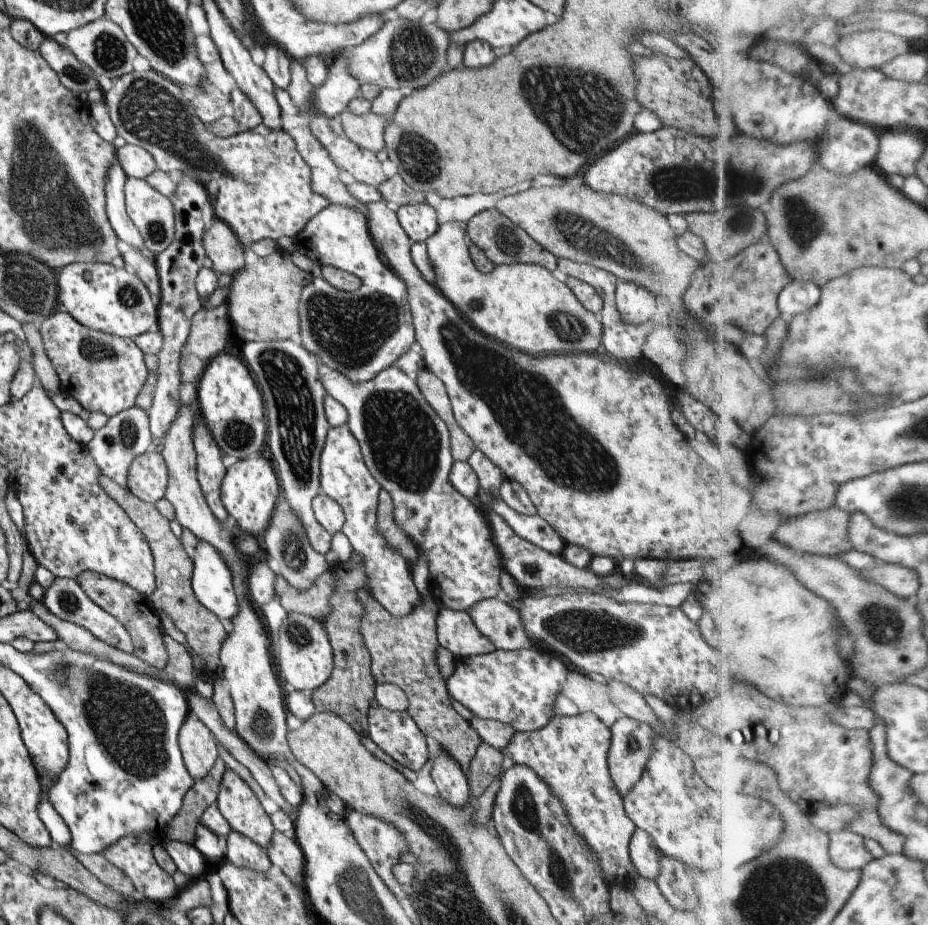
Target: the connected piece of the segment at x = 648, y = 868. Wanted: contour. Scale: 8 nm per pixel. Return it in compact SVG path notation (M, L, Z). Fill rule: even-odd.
M636 828L629 844L629 854L639 876L656 880L660 874L663 851L644 830Z

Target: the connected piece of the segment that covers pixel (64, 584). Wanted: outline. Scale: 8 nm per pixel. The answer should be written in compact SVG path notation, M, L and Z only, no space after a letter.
M55 577L50 588L45 590L41 601L44 608L50 614L58 616L60 620L80 626L84 630L88 630L92 636L96 636L98 640L102 640L102 642L106 642L106 644L110 644L126 654L134 655L134 642L132 642L132 636L124 624L118 622L118 618L114 618L112 614L108 614L90 600L74 579Z

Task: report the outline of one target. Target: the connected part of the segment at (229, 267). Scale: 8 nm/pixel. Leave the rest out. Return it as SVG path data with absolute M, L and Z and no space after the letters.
M216 219L202 238L205 254L212 260L216 276L229 274L234 278L246 266L244 252L232 230L222 220Z

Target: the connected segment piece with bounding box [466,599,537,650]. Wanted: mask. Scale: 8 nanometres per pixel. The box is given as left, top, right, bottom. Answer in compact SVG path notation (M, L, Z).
M497 599L482 600L470 606L466 614L472 618L474 628L480 630L496 649L537 648L526 636L518 612L514 612L506 602Z

